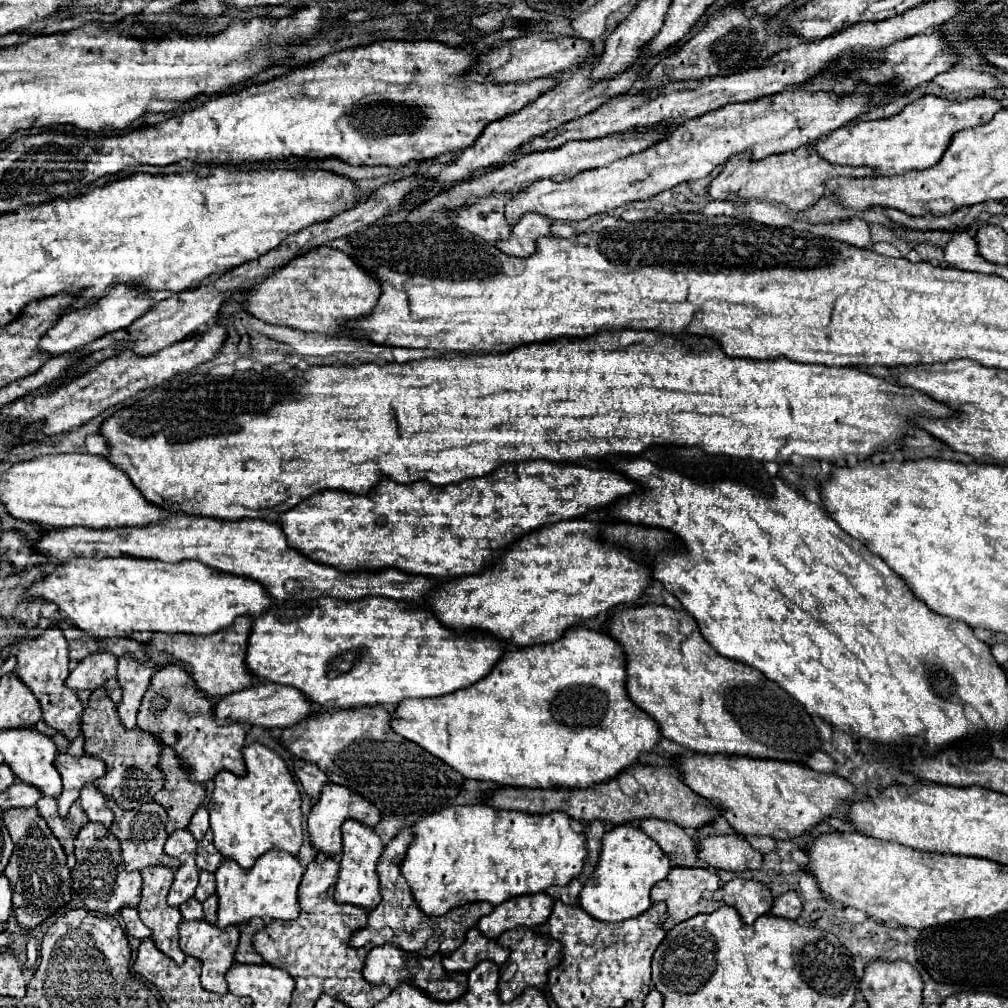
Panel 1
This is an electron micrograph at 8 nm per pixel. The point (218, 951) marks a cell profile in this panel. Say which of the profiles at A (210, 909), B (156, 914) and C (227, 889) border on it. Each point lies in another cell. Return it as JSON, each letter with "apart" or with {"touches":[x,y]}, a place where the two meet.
{"A":{"touches":[208,922]},"B":{"touches":[178,939]},"C":{"touches":[225,927]}}

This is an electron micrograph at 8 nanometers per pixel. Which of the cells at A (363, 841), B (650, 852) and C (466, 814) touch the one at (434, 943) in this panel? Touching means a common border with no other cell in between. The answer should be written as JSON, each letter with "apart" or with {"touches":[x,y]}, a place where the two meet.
{"A":{"touches":[379,881]},"B":"apart","C":{"touches":[409,885]}}

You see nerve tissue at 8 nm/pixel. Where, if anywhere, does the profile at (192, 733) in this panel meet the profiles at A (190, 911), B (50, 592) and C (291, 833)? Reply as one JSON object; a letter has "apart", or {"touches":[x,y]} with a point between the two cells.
{"A":"apart","B":"apart","C":{"touches":[231,771]}}

